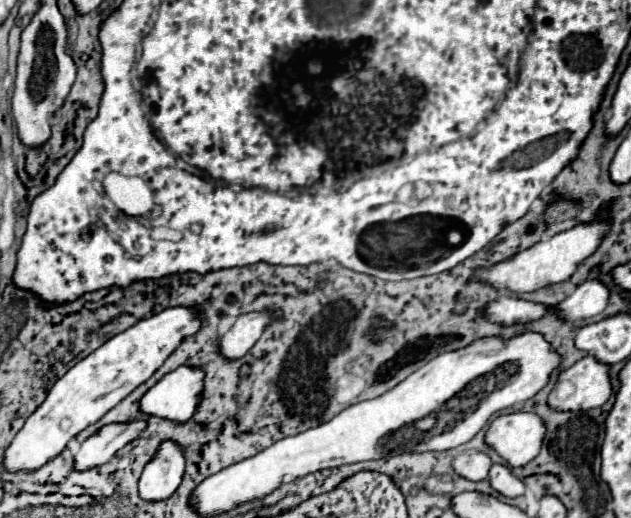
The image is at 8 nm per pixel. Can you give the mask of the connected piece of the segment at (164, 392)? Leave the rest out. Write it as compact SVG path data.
M178 366L176 370L164 374L142 398L140 398L140 412L146 416L158 416L172 422L188 422L202 402L204 396L204 376L206 372L200 366Z

